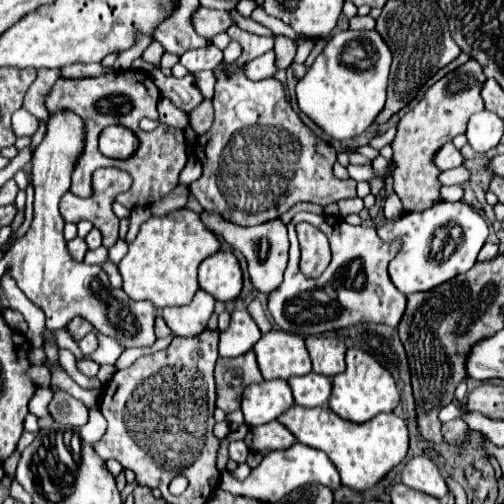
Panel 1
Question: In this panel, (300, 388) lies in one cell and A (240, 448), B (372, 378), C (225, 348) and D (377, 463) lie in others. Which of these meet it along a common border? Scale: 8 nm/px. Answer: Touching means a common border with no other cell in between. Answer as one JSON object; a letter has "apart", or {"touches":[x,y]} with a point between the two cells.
{"A":"apart","B":{"touches":[330,393]},"C":"apart","D":{"touches":[309,407]}}

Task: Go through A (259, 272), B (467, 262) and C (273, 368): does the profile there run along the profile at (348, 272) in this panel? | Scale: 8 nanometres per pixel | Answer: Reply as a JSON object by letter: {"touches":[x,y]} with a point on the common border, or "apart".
{"A":{"touches":[286,263]},"B":{"touches":[391,260]},"C":{"touches":[291,332]}}

